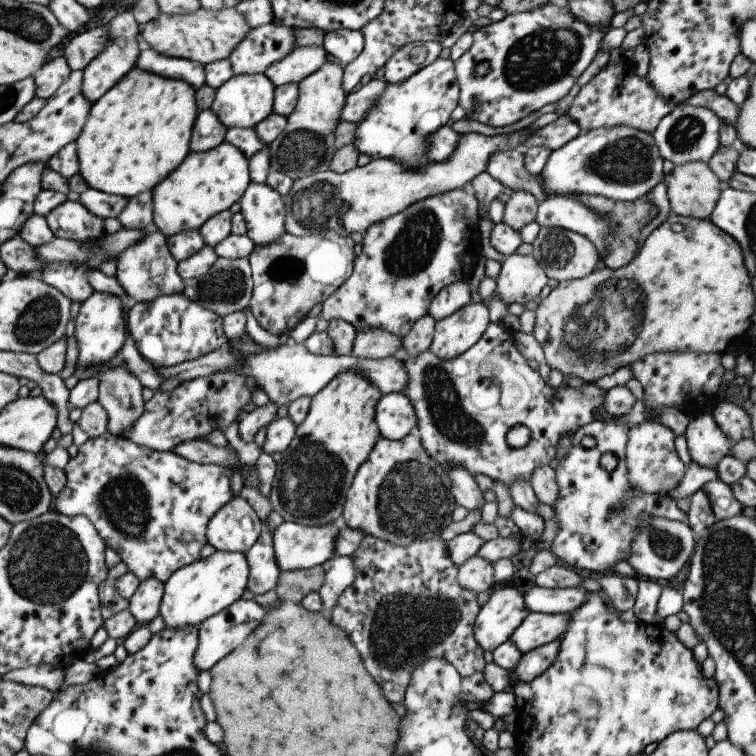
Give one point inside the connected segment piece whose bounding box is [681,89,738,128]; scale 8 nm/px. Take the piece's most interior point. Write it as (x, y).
(725, 109)

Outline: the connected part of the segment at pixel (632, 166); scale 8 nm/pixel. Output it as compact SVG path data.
M627 125L599 127L581 132L573 140L550 152L542 168L543 186L548 196L601 195L627 201L643 197L663 179L663 158L652 133Z

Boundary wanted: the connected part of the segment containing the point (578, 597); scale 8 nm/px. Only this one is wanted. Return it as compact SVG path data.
M535 585L522 597L529 612L569 615L587 600L588 592L582 587L546 589Z

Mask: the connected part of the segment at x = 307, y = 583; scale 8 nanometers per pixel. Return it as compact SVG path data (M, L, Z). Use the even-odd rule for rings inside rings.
M322 565L294 571L280 571L274 591L279 601L299 603L308 592L317 592L324 579Z

